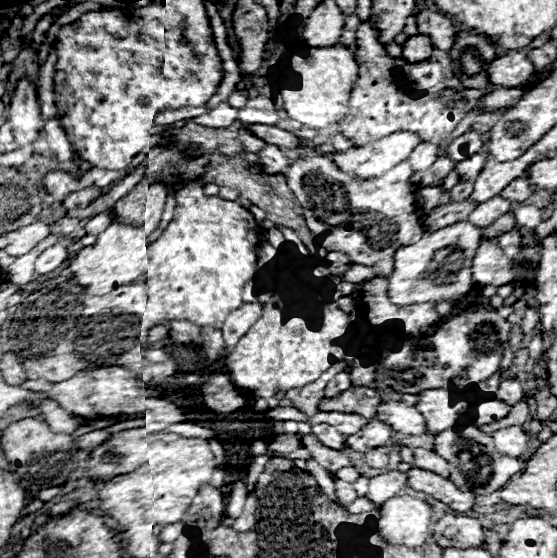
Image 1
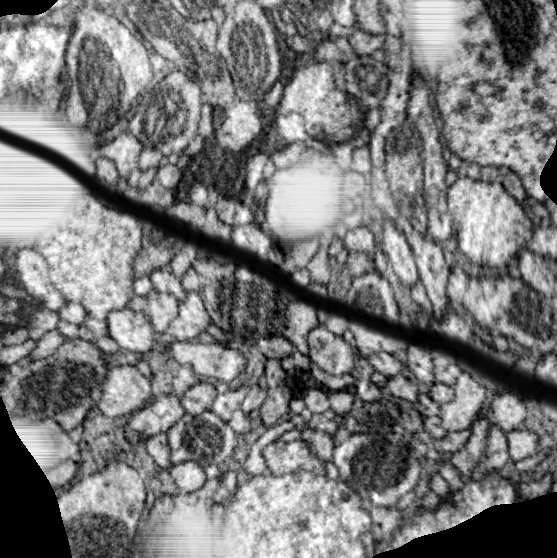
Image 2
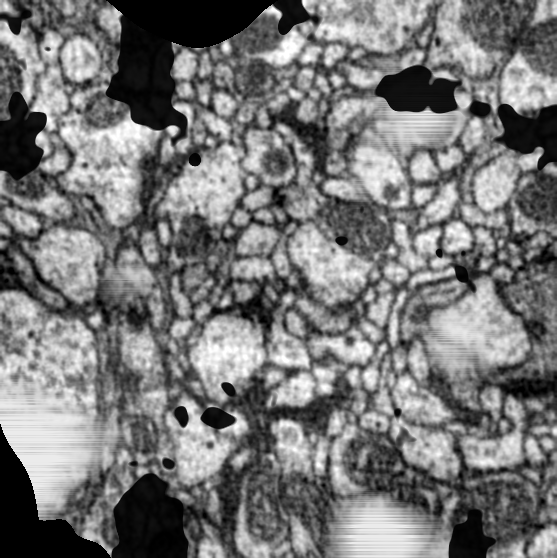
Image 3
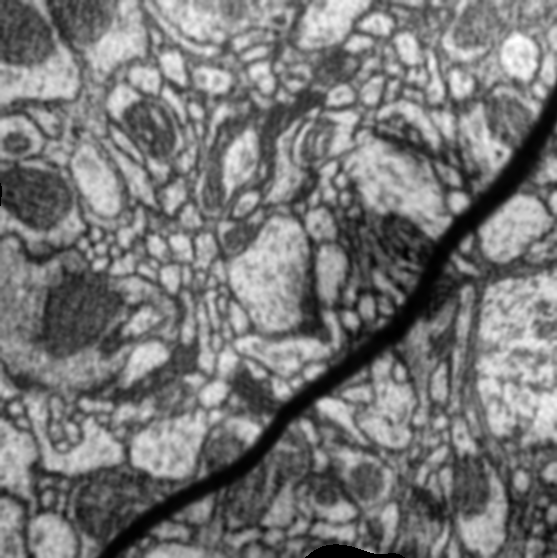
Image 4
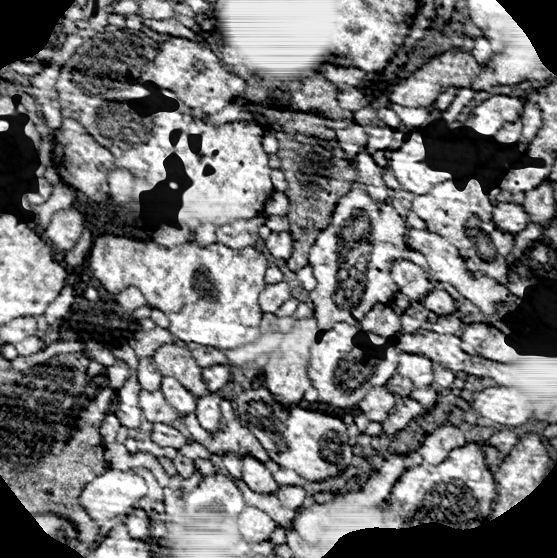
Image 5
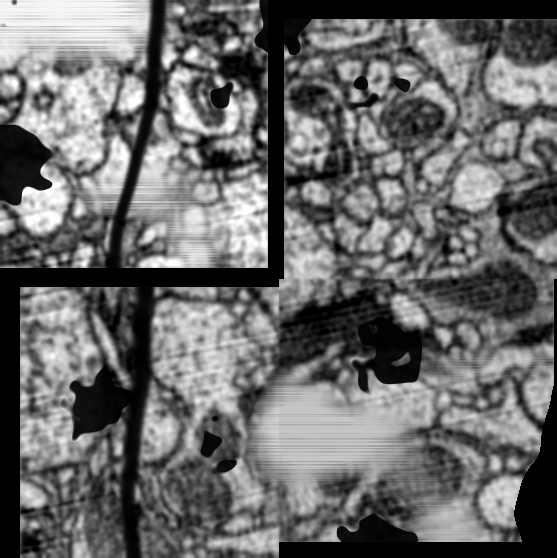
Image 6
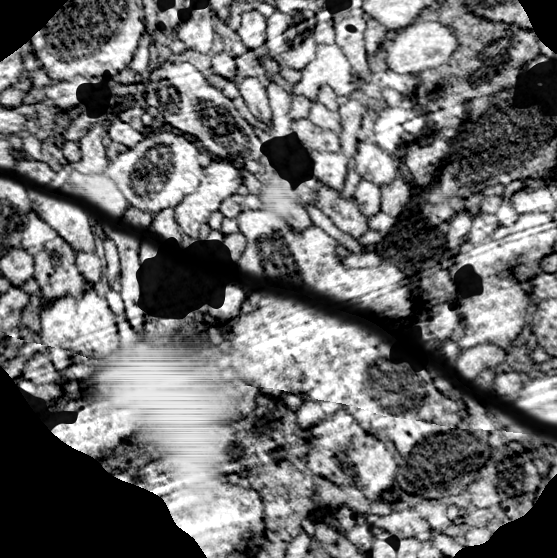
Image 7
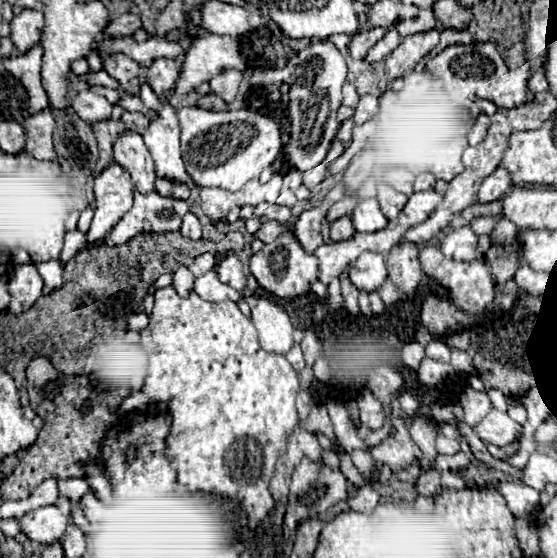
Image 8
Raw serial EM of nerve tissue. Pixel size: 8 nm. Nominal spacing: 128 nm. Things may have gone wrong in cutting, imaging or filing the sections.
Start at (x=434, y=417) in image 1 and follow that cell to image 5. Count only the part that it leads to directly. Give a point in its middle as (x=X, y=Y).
(x=233, y=438)

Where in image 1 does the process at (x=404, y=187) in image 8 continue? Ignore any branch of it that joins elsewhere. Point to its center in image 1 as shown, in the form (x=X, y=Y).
(x=375, y=459)

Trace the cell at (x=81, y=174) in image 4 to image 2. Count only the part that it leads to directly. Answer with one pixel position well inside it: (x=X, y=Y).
(x=125, y=389)

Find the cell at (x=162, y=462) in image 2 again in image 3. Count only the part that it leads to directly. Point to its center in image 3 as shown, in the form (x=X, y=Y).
(x=473, y=137)

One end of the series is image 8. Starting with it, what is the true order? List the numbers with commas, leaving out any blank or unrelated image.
8, 7, 5, 1, 6, 4, 3, 2

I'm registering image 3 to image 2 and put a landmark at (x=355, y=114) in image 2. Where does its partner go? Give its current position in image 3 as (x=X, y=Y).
(x=167, y=415)

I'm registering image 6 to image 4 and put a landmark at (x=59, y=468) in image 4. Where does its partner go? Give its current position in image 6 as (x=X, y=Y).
(x=493, y=433)

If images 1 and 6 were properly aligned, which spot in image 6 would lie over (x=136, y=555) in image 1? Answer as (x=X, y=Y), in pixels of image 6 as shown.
(x=438, y=420)

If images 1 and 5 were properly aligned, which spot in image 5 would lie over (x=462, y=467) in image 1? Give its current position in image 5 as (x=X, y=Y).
(x=202, y=499)

